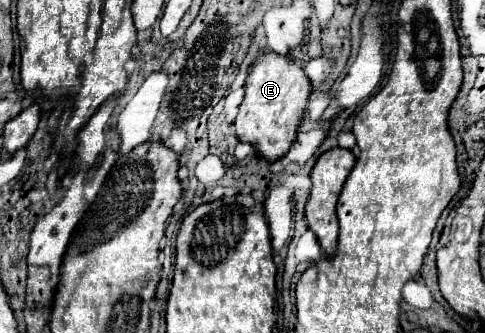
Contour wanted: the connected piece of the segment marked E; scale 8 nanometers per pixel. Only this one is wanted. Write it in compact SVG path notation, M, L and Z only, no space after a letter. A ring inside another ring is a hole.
M262 52L260 60L252 66L252 72L248 74L244 88L246 96L234 120L238 140L252 144L254 150L268 162L282 160L296 140L306 102L312 94L302 66L276 52Z

